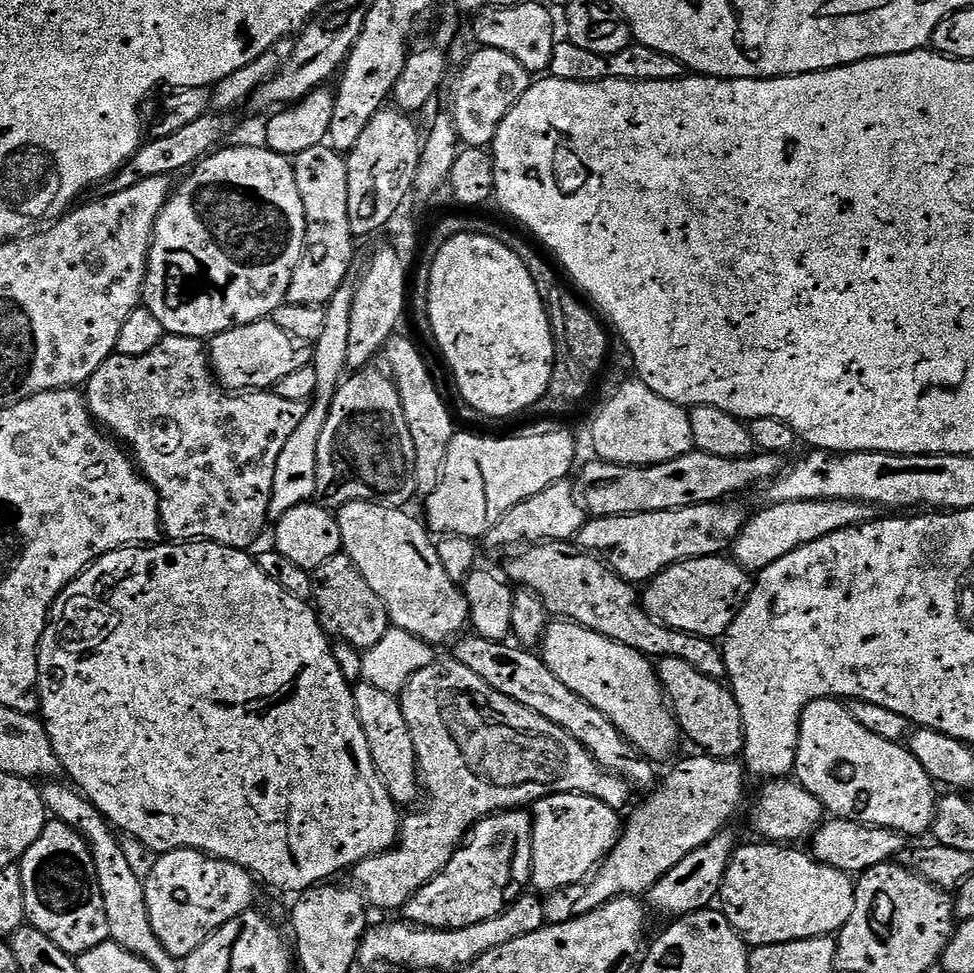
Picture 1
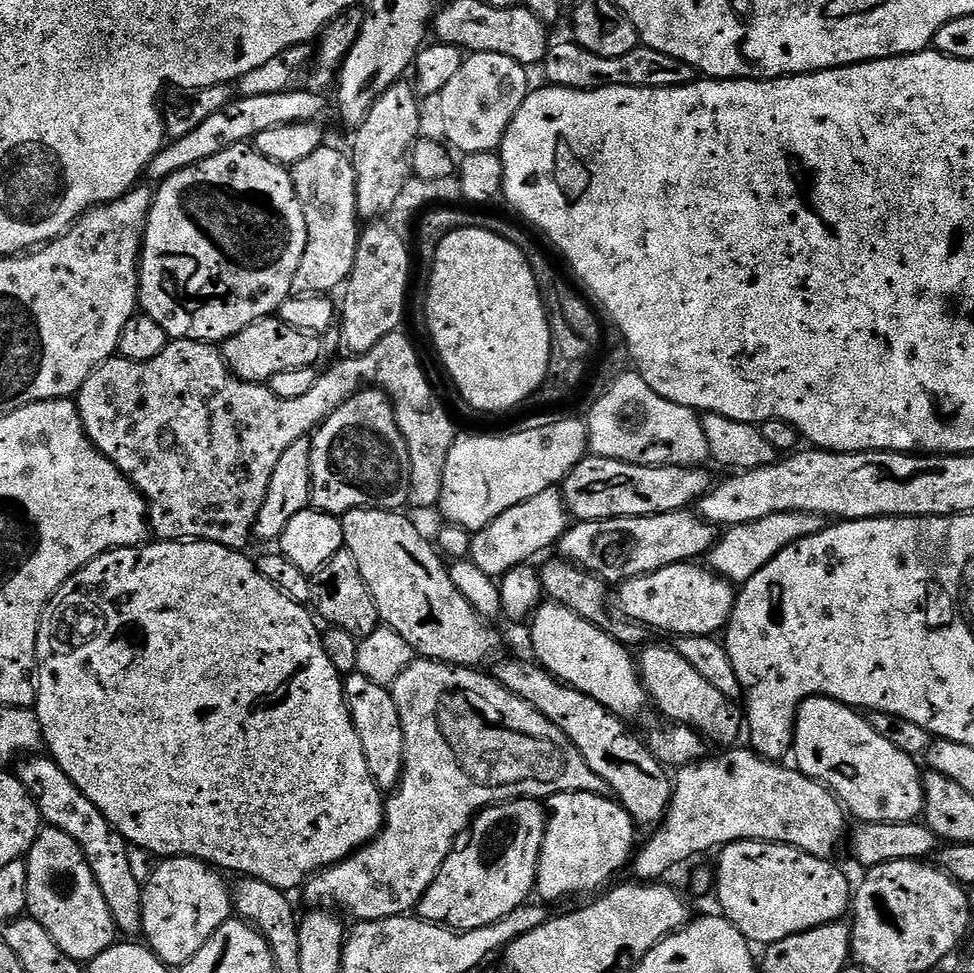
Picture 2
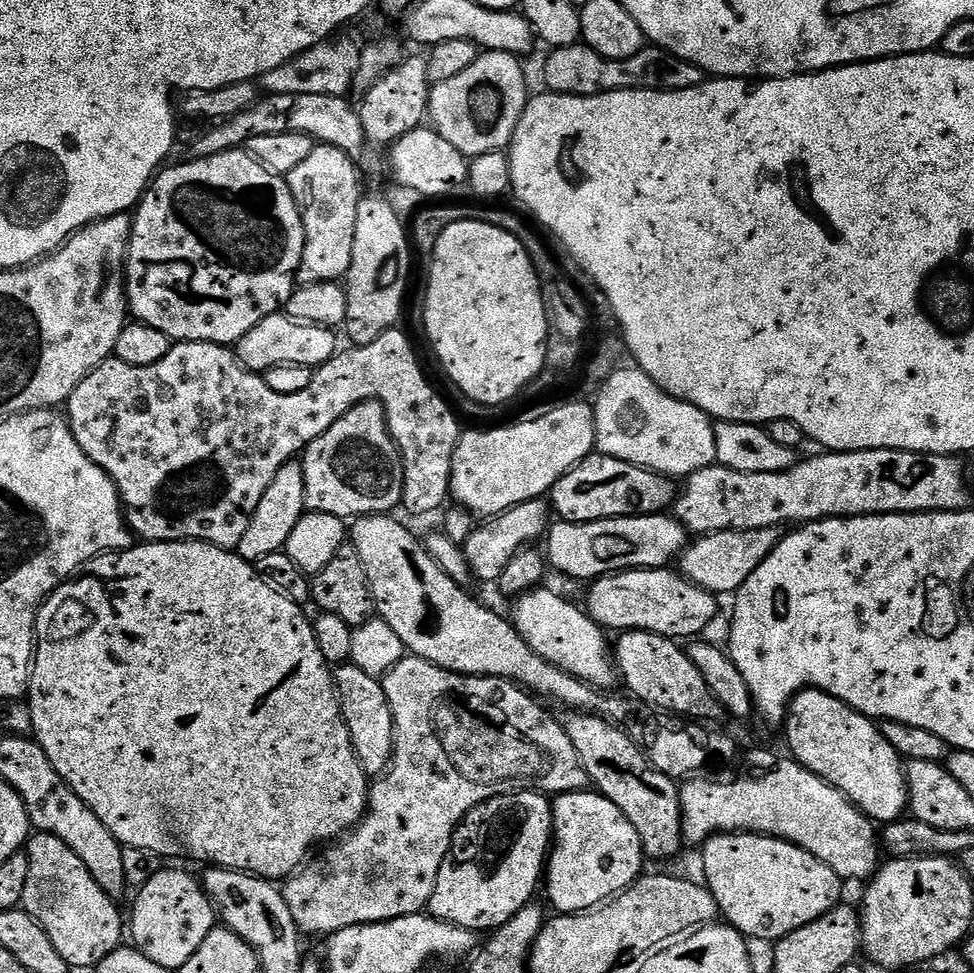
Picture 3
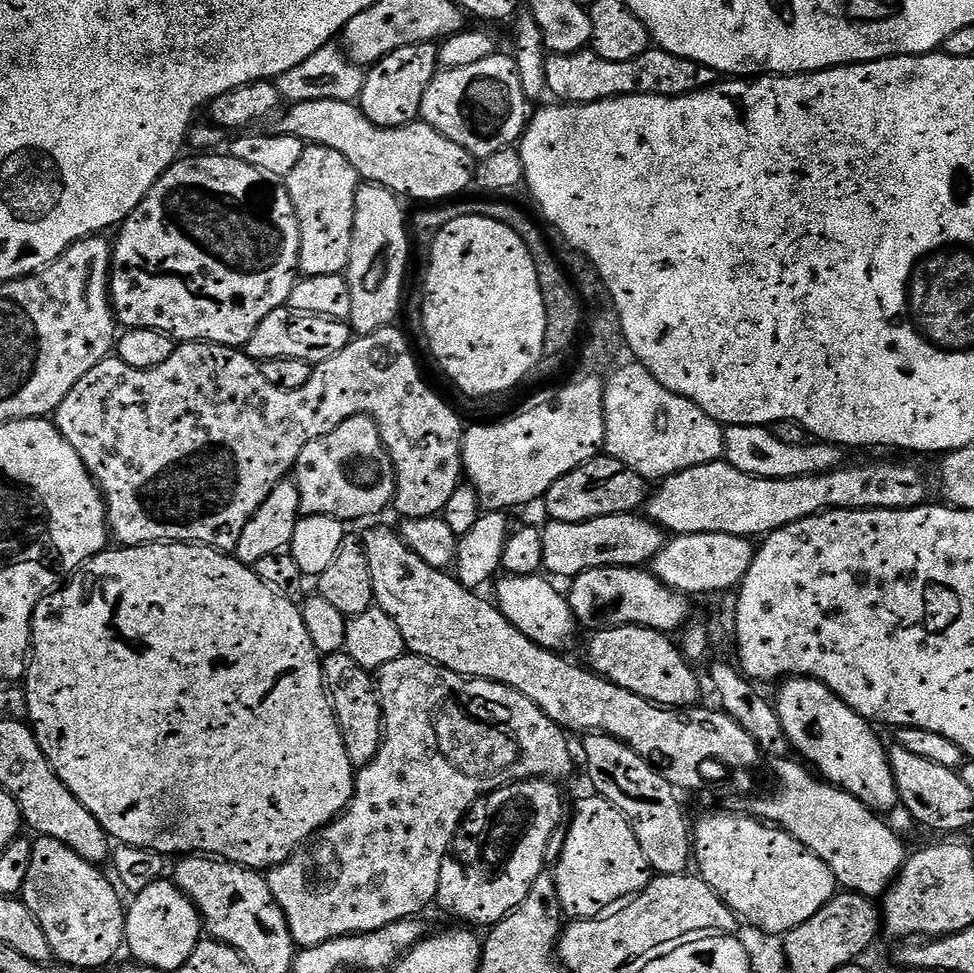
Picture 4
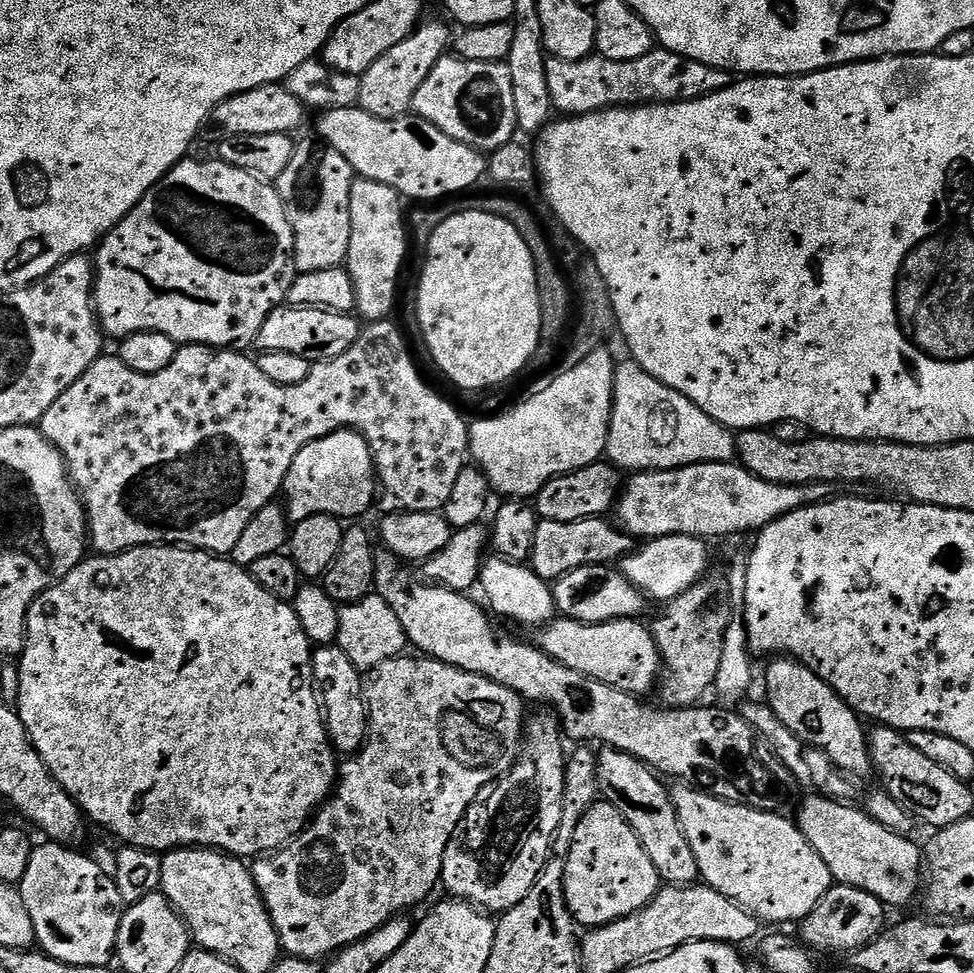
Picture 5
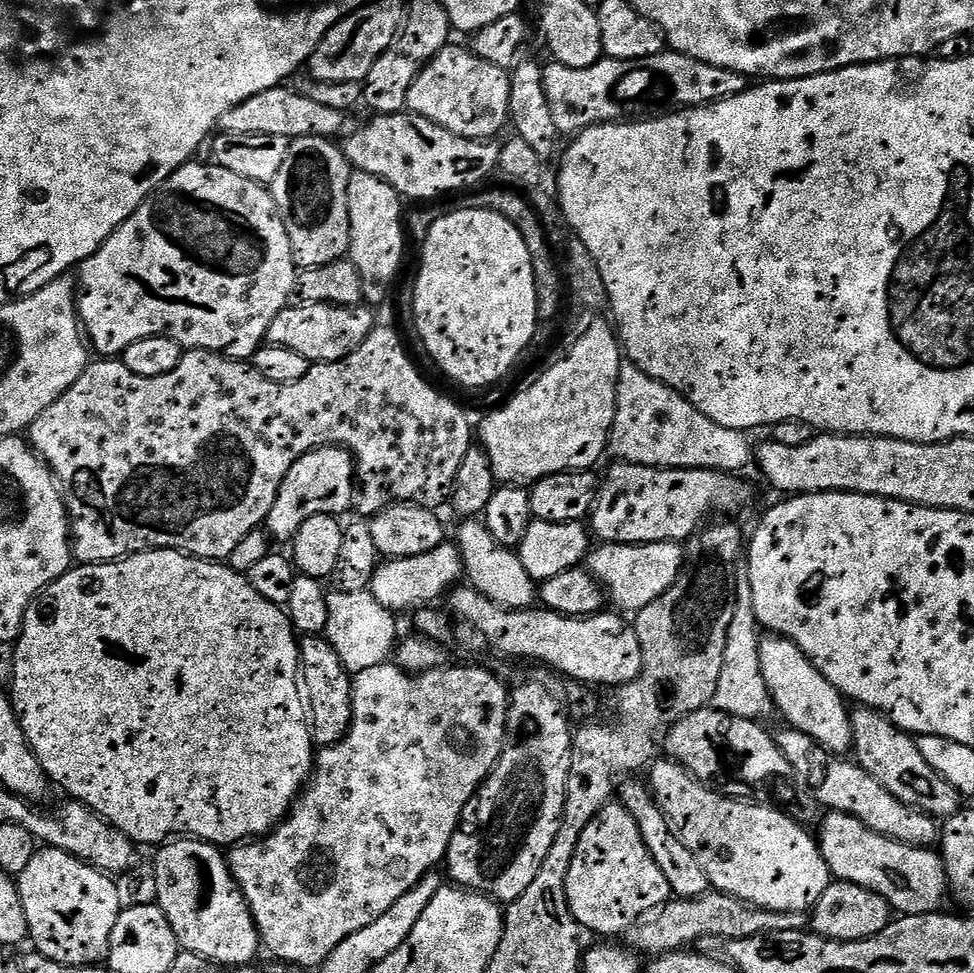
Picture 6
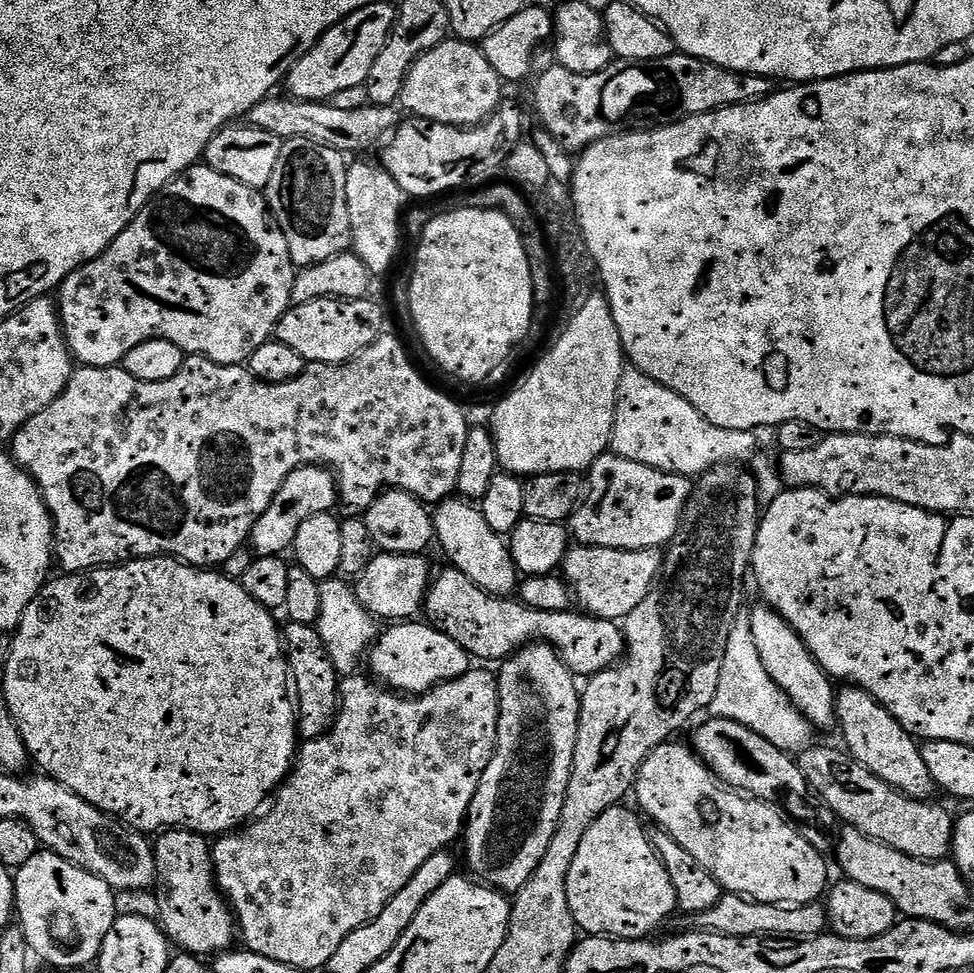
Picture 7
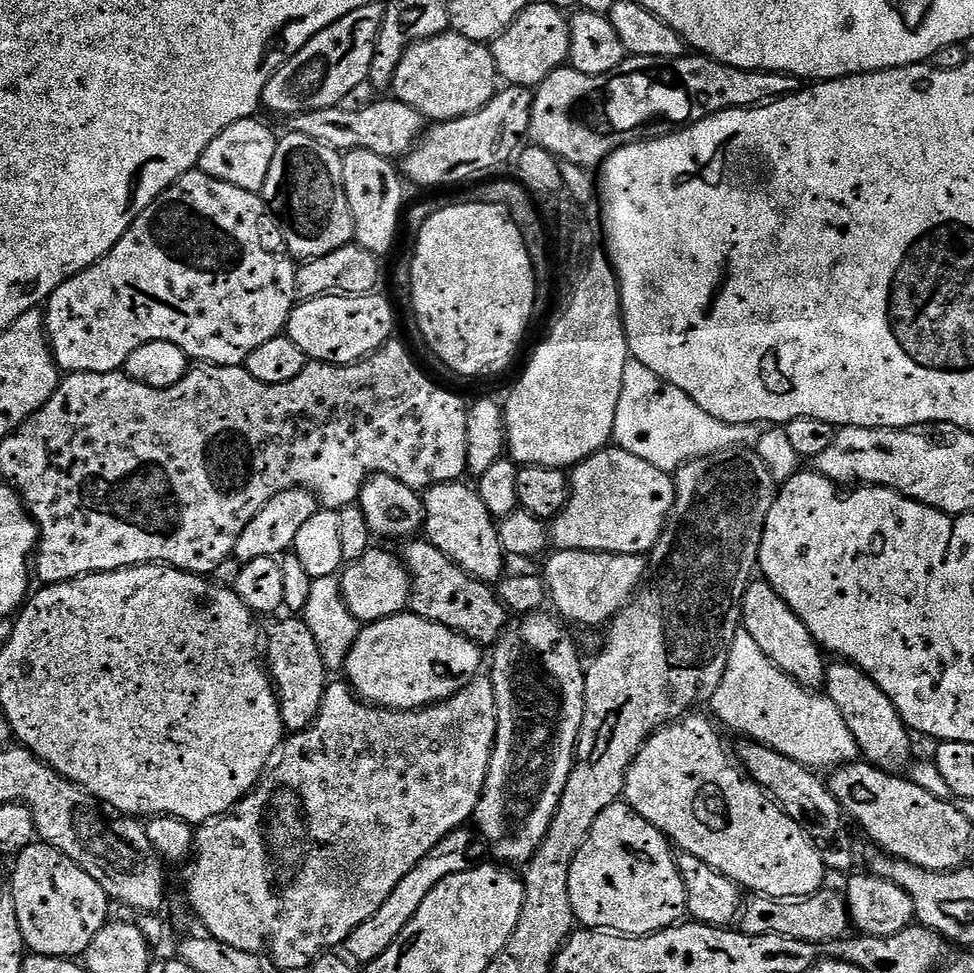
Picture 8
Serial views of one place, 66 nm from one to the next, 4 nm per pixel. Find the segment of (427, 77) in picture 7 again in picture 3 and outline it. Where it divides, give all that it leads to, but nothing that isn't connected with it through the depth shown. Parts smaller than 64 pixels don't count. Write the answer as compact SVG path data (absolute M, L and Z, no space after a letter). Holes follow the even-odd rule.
M484 52L477 55L474 66L462 70L462 74L431 85L428 116L436 131L454 150L471 158L491 152L503 153L511 145L514 130L530 99L528 80L520 64L523 64L521 57Z

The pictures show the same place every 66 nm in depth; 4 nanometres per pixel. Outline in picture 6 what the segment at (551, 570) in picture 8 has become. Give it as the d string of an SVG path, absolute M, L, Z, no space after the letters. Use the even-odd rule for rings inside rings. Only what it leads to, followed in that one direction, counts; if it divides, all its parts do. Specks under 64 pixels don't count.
M667 540L649 544L610 544L607 542L593 547L588 553L586 567L592 577L599 581L608 593L609 599L616 602L624 614L641 612L654 598L662 598L670 586L686 568L686 548L683 543Z

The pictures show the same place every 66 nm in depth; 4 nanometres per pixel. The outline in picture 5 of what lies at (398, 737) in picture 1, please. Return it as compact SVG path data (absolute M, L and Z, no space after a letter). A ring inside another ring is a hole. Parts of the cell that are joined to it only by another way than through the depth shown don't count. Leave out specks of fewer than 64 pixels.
M337 643L315 649L312 678L320 698L324 725L333 748L340 754L355 754L368 738L368 703L364 700L365 677Z

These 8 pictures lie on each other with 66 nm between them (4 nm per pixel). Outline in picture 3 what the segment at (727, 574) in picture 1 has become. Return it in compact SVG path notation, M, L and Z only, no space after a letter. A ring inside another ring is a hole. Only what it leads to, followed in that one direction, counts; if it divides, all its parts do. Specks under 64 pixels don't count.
M635 568L632 572L614 572L610 576L602 576L599 580L593 580L587 585L588 604L586 611L589 618L595 624L600 625L605 630L613 633L622 632L653 632L659 636L669 638L696 638L708 628L708 623L716 616L717 597L713 593L707 592L704 588L699 588L694 582L690 582L679 571L667 568Z

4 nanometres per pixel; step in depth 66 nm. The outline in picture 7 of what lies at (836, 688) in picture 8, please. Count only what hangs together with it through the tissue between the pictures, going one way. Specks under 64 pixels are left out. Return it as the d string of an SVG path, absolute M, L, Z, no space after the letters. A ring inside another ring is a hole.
M844 686L837 691L836 721L844 735L843 747L852 759L866 766L866 770L915 800L932 800L935 797L938 787L930 776L930 770L926 770L917 737L909 734L893 718L890 710L881 706L866 690Z

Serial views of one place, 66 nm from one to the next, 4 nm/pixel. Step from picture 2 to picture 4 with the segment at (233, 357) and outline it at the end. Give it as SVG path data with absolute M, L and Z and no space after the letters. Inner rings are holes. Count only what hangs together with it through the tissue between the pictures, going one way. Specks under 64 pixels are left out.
M285 306L266 314L262 322L258 322L258 330L250 334L246 345L248 357L257 362L274 358L298 358L298 362L310 365L326 362L326 358L334 358L354 339L354 333L343 320L331 320L325 316L306 316L302 312L294 312Z

